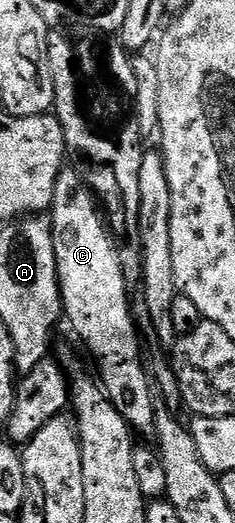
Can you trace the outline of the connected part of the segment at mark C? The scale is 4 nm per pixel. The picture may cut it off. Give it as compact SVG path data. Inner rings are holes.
M62 167L61 177L55 182L51 209L63 316L66 321L69 319L74 334L97 359L97 368L101 371L99 383L111 398L115 410L123 414L134 433L152 433L158 405L153 404L155 388L150 373L146 365L145 368L141 365L143 340L133 319L131 292L125 287L121 253L106 221L103 216L101 221L97 213L97 204L84 178L69 167Z

